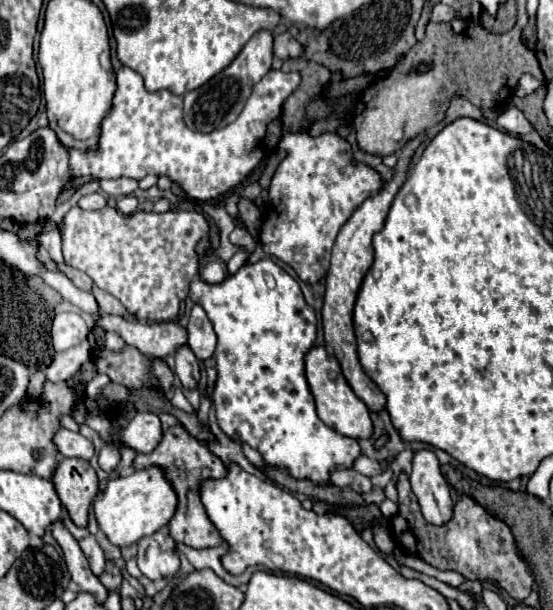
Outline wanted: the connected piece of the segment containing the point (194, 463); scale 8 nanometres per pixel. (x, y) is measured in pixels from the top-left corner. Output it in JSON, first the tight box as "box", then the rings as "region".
{"box":[135,424,227,548],"region":[[[181,424],[171,426],[167,432],[163,432],[163,438],[159,442],[159,446],[149,452],[149,454],[137,454],[135,458],[135,468],[147,468],[147,466],[161,466],[165,470],[167,480],[173,484],[179,504],[177,504],[177,512],[169,522],[169,534],[173,540],[183,542],[191,548],[211,548],[211,546],[219,546],[223,542],[221,534],[217,532],[215,524],[209,520],[203,502],[201,502],[201,484],[209,478],[225,478],[227,468],[221,462],[219,456],[215,456],[207,444],[199,442],[197,438],[193,438]]]}

